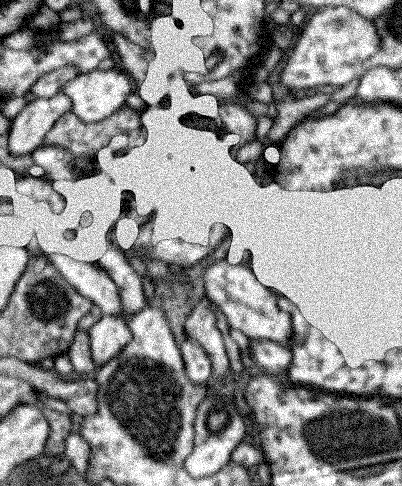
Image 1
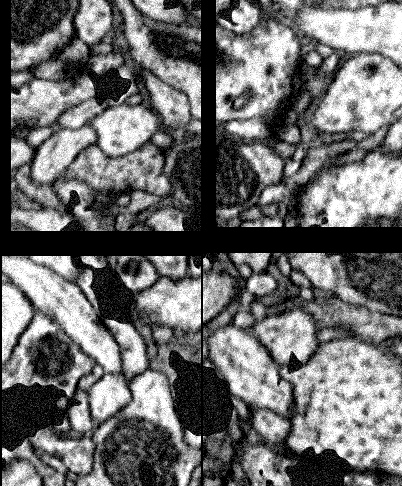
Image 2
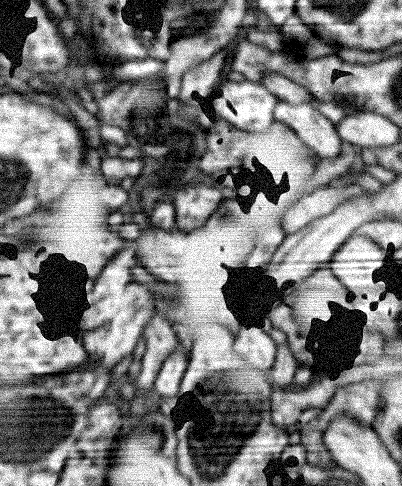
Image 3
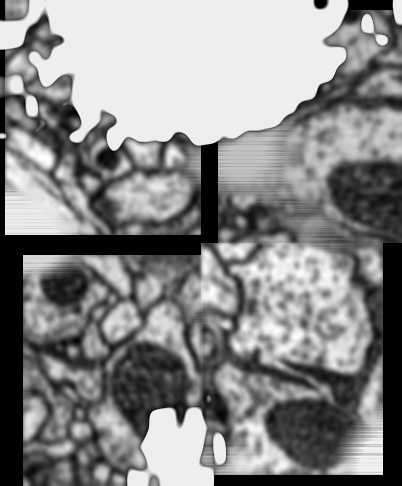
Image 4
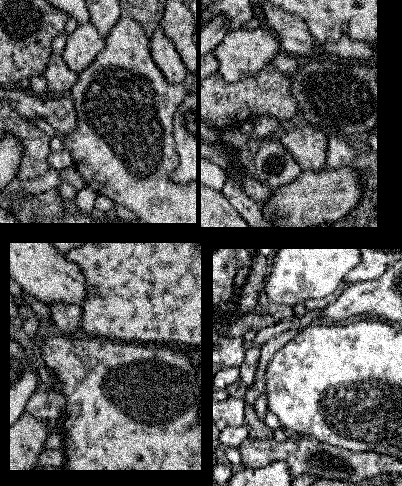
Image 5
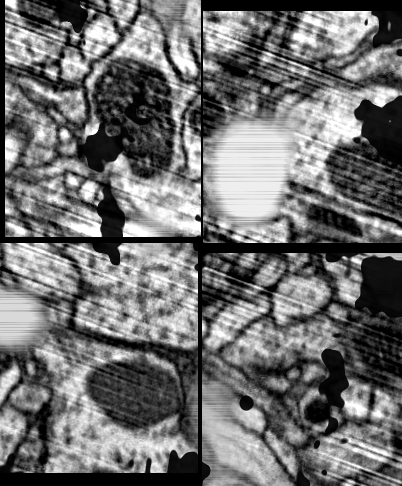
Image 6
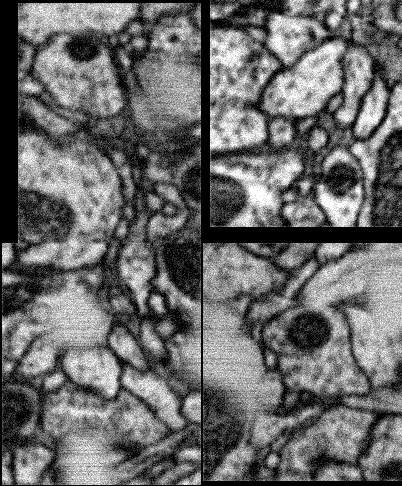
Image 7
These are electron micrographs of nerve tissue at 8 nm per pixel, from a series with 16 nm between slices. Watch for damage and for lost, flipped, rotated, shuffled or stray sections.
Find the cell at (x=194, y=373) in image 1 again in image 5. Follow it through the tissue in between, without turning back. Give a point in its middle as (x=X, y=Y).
(x=165, y=56)

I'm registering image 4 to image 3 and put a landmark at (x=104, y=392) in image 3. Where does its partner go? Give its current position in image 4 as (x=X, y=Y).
(x=229, y=349)

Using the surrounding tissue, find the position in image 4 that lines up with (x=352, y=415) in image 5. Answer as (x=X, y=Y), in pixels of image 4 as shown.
(x=363, y=197)

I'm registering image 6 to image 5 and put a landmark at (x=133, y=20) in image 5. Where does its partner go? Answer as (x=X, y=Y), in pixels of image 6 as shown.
(x=151, y=16)

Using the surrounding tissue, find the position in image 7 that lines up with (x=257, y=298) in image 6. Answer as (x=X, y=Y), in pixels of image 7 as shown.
(x=135, y=374)

